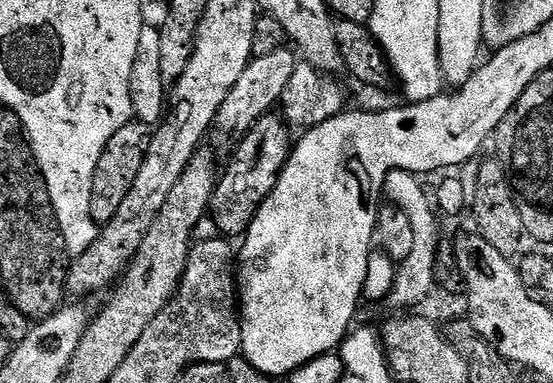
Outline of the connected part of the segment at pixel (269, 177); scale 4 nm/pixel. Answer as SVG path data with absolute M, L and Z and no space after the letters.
M265 115L257 119L256 124L236 143L236 150L233 151L228 166L225 167L224 173L222 169L219 174L210 206L210 221L212 217L217 231L220 232L217 234L228 239L236 236L239 238L248 232L249 223L256 218L260 205L276 186L276 180L280 177L290 152L288 131L276 115Z

